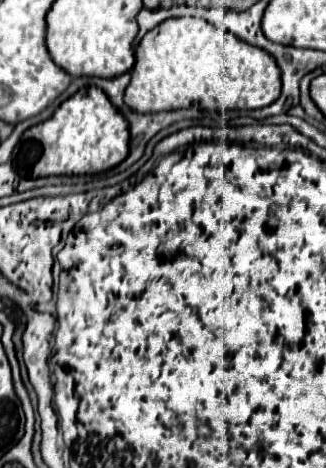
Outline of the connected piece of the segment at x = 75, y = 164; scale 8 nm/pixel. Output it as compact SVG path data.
M99 87L79 89L63 101L43 123L27 129L13 153L13 167L21 177L85 175L119 165L129 155L129 123Z

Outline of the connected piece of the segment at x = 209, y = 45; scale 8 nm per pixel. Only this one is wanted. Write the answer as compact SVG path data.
M197 17L167 19L151 29L135 49L135 65L131 83L125 91L125 103L137 113L157 113L171 109L261 109L277 101L281 95L281 69L277 61L261 47L249 45L229 31L221 31L213 23Z

